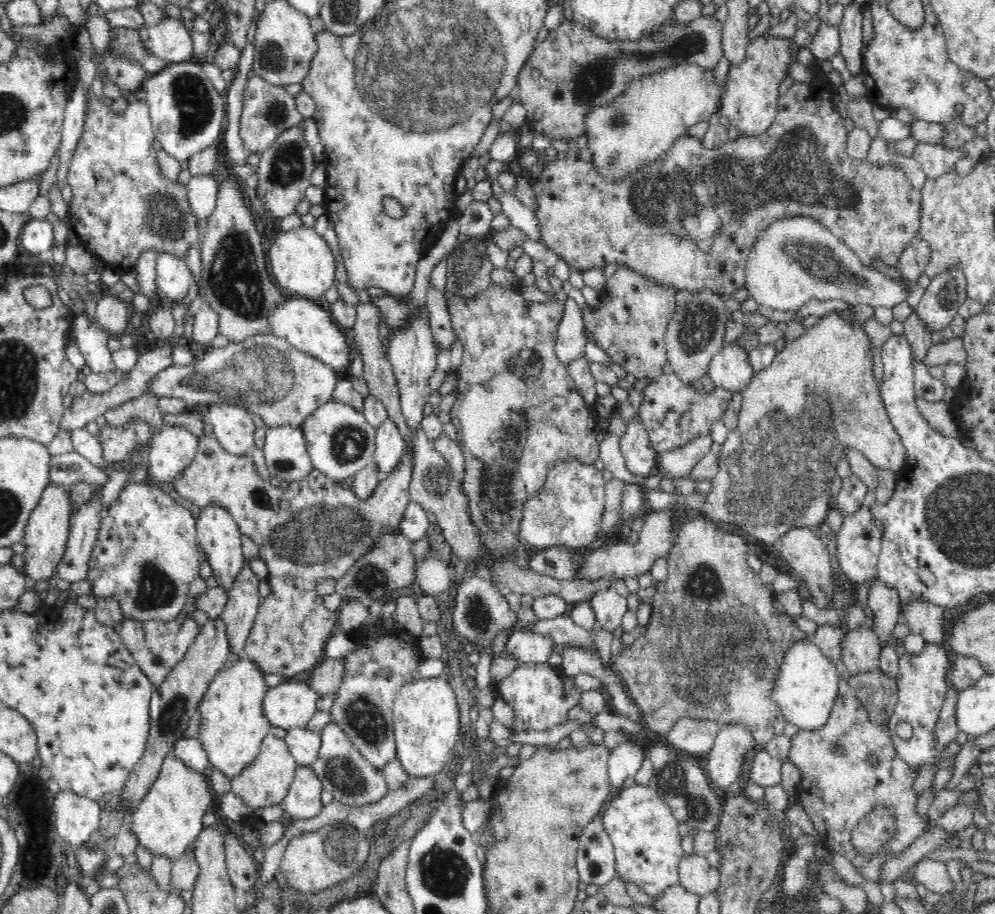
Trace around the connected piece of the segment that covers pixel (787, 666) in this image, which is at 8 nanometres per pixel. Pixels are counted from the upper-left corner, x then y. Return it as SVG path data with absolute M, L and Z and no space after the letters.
M798 640L792 646L788 646L788 650L784 652L784 657L781 659L781 664L778 666L777 679L773 685L771 697L777 704L779 713L782 714L786 722L796 724L799 730L816 730L826 723L834 700L838 696L838 669L835 664L816 646L812 640Z

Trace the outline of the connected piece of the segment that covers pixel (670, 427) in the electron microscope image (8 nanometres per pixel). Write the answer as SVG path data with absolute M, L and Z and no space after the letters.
M663 373L650 381L643 392L644 402L640 406L639 416L648 433L650 444L658 454L684 446L700 434L709 434L712 424L721 420L732 399L732 391L717 387L712 392L696 392L693 386L682 384L674 373Z

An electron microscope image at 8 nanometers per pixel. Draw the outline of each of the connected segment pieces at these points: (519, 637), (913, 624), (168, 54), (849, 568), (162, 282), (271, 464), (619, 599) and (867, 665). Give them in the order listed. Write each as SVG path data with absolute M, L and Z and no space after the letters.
M516 630L507 638L503 652L511 654L518 662L522 664L545 664L552 652L554 646L553 640L547 634L538 634L530 630Z
M912 600L906 607L900 606L900 620L908 624L912 634L920 634L928 643L943 645L946 642L947 612L940 606L925 600Z
M166 16L150 28L140 28L138 35L150 53L168 63L193 61L191 31L178 19Z
M862 506L860 510L844 517L841 530L836 536L838 542L837 559L844 578L858 584L872 580L877 576L878 554L880 554L882 532L870 507Z
M167 251L157 253L156 286L165 301L179 302L190 288L190 269L185 259Z
M290 425L267 428L264 446L261 450L264 453L270 477L276 478L278 481L285 480L291 484L294 481L307 478L315 470L310 455L308 455L304 431L300 428L294 428Z
M608 588L593 594L588 601L594 610L598 628L612 632L621 626L628 611L626 597L616 593L614 588Z
M860 627L848 631L843 644L844 671L852 675L877 670L881 650L878 635L871 627Z

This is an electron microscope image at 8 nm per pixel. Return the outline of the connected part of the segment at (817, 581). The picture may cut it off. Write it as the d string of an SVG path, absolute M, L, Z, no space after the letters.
M796 527L789 530L781 538L779 544L780 556L788 563L788 568L794 573L797 579L808 587L808 593L812 600L809 602L816 605L819 609L832 608L831 594L835 593L836 584L830 554L826 549L826 543L816 535L816 529L811 527Z

